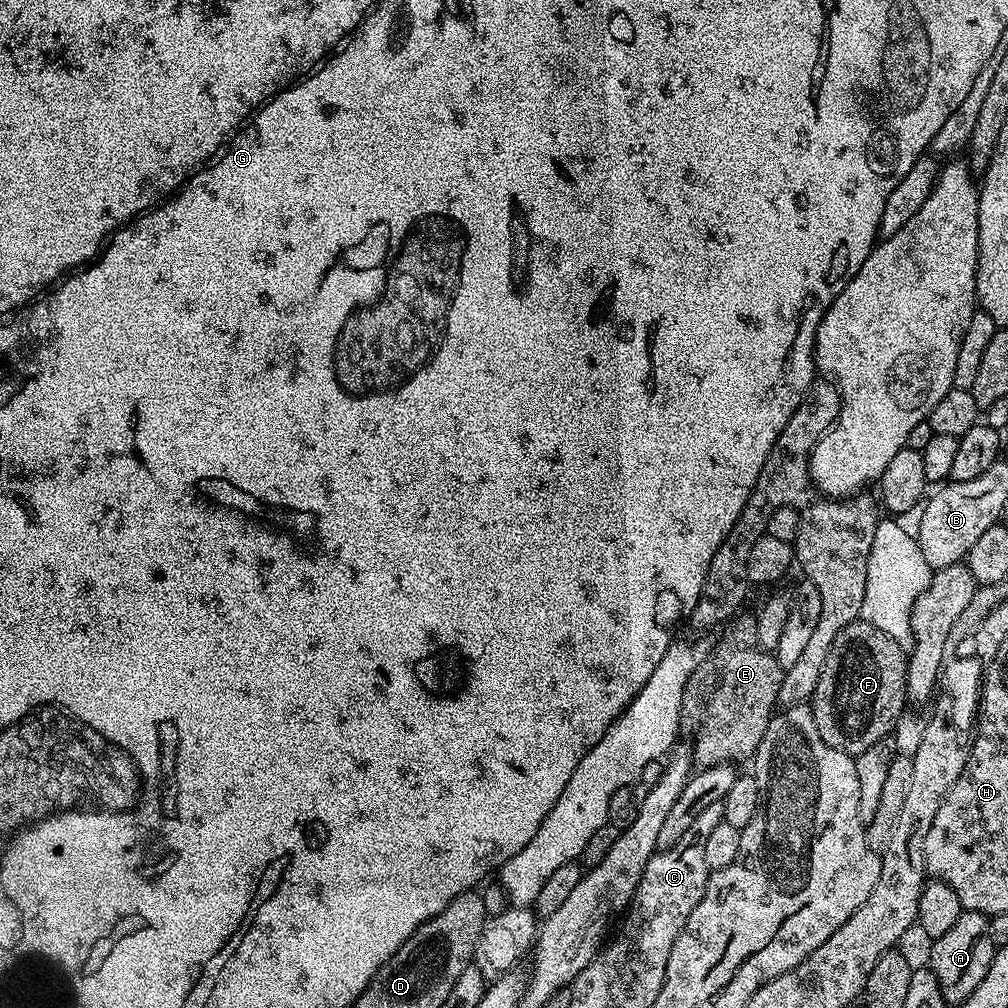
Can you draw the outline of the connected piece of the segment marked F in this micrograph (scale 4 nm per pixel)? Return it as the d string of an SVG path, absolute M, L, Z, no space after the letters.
M861 619L846 626L834 638L818 686L810 697L814 722L826 746L834 746L854 758L866 746L874 746L874 742L889 735L905 715L904 704L909 703L907 673L905 645L894 642L890 634L882 634L878 626L870 626Z

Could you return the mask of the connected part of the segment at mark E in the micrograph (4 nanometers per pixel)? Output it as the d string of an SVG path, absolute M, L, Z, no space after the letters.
M751 627L748 628L732 628L720 641L716 644L716 649L709 654L708 657L701 659L692 676L686 682L686 690L682 694L682 708L680 710L680 719L685 729L692 728L692 732L696 737L690 740L692 749L692 758L697 769L709 768L710 766L718 766L719 764L732 764L736 760L744 760L755 757L758 746L762 742L762 738L766 734L766 730L770 726L772 717L778 708L778 690L782 686L782 678L784 677L784 669L781 668L773 653L765 651L756 643L756 634Z

